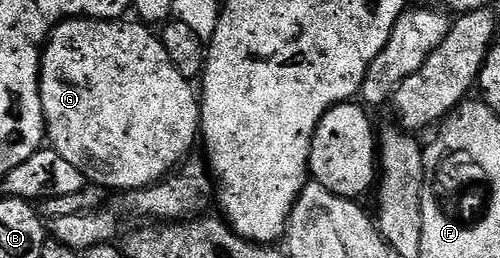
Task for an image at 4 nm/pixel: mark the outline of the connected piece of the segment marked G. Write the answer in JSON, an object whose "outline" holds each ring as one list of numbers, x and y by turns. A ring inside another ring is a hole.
{"outline":[[69,18,66,22,59,23,52,30,51,37,47,39,41,50,39,91,41,92,45,138,50,149,57,151,61,156,65,156,65,160,69,160,69,164,73,164,73,168,77,168,85,175,88,183,102,186,108,191,134,192,144,190,146,186,154,186,156,182,162,182,194,151,191,149,197,146,201,138,201,123,199,121,201,98,196,87,195,90,191,87,194,86,192,79,181,76,181,72,177,72,177,68,173,68,173,60,169,60,169,52,165,52,162,37,158,33,150,34,147,31,150,29,142,21,127,21,104,20,102,18]]}

